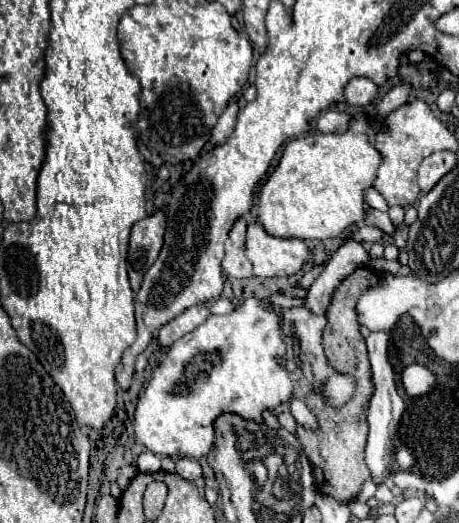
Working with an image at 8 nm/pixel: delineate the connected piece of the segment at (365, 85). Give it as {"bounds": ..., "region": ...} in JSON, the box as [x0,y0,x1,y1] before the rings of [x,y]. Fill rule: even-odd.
{"bounds":[344,77,378,107],"region":[[[366,77],[352,79],[344,91],[346,103],[356,105],[356,107],[364,107],[364,105],[372,103],[376,99],[376,95],[378,95],[378,85]]]}

